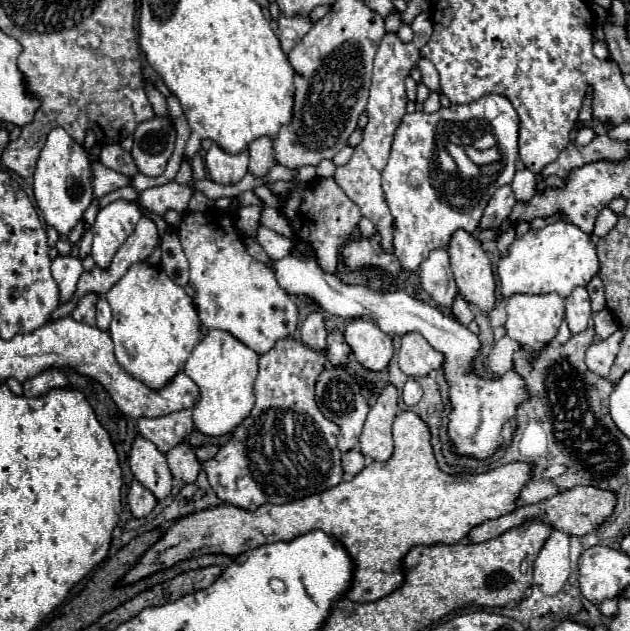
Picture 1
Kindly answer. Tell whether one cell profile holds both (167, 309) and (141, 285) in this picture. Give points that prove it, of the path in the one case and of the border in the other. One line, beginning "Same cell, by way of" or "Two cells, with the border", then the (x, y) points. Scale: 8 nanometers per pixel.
Same cell, by way of (161, 291)

